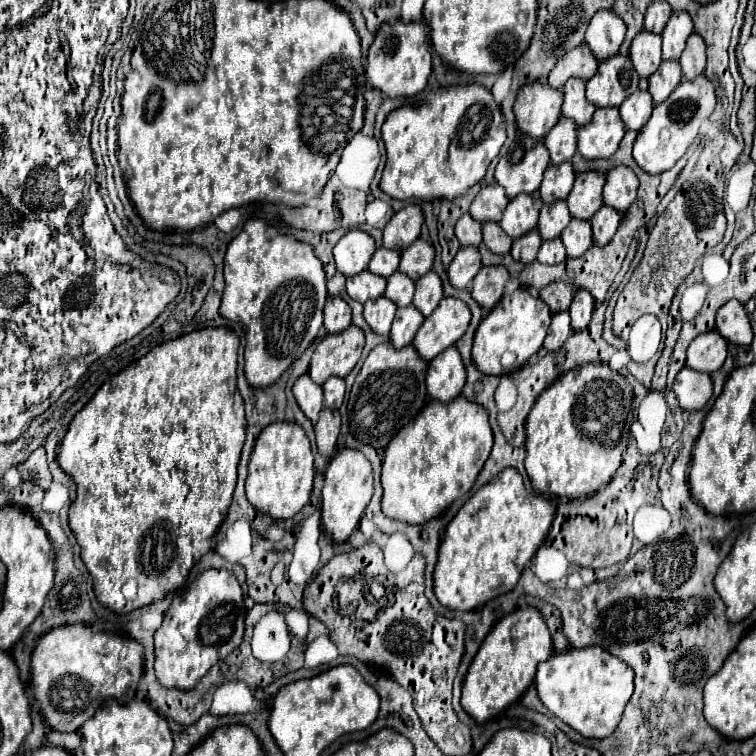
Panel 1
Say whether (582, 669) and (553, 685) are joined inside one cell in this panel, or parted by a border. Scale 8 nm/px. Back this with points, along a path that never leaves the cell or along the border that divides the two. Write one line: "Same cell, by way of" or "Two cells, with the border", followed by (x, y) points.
Same cell, by way of (567, 682)

